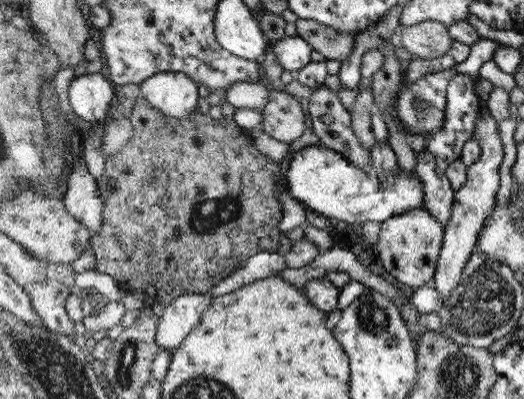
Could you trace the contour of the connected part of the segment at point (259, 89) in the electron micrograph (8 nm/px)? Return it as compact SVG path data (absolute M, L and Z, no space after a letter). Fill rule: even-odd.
M239 81L225 89L226 99L235 107L255 108L264 113L269 101L270 89L264 83L247 83Z

